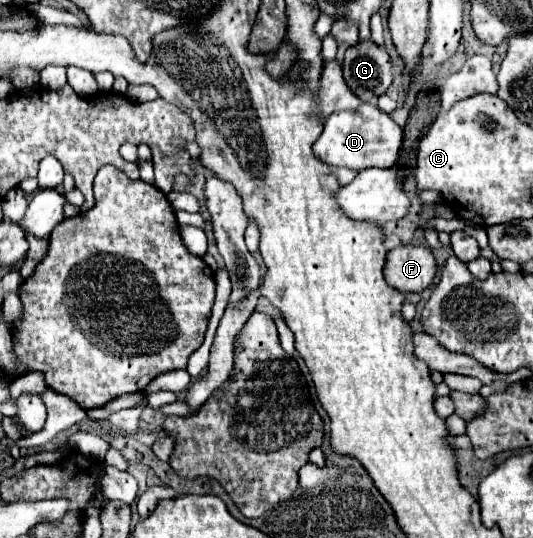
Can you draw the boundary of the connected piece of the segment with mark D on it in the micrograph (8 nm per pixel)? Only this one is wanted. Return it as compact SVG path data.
M360 104L356 110L334 112L324 120L324 132L314 142L316 158L330 166L346 166L352 170L364 168L392 168L402 146L402 128L382 112L376 104Z

